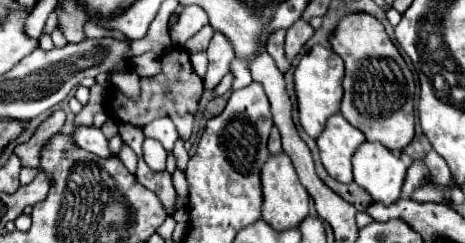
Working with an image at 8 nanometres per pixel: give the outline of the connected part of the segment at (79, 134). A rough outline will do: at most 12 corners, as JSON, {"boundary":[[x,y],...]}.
{"boundary":[[79,125],[73,139],[79,147],[109,157],[107,137],[93,125]]}

